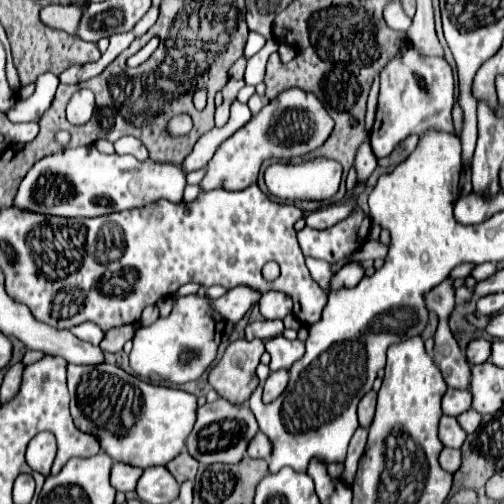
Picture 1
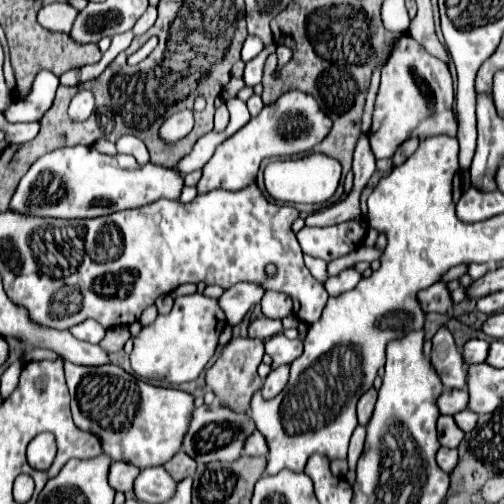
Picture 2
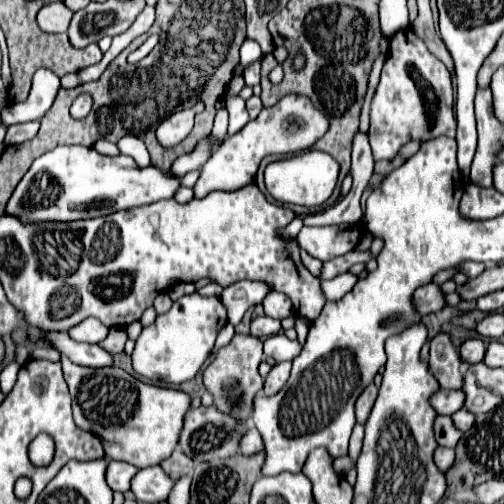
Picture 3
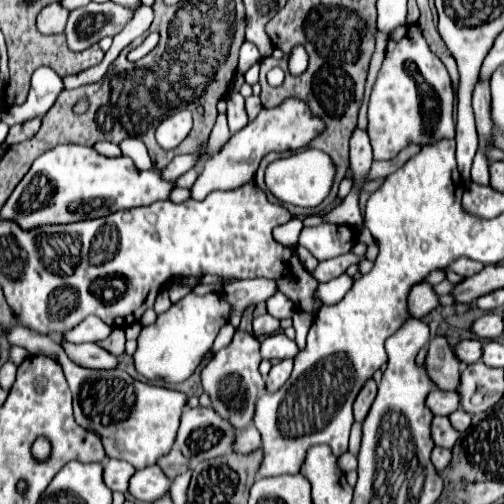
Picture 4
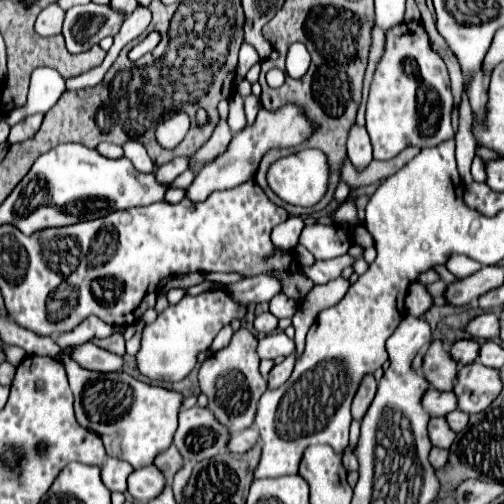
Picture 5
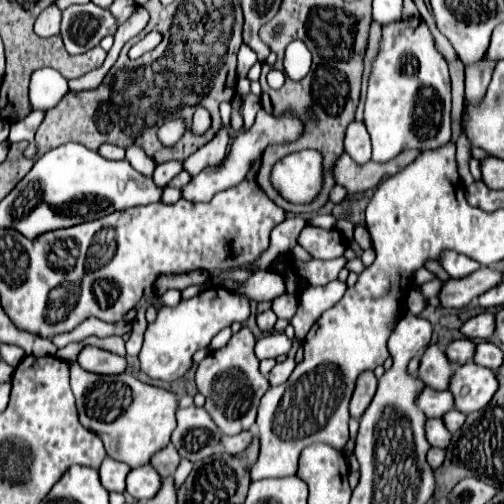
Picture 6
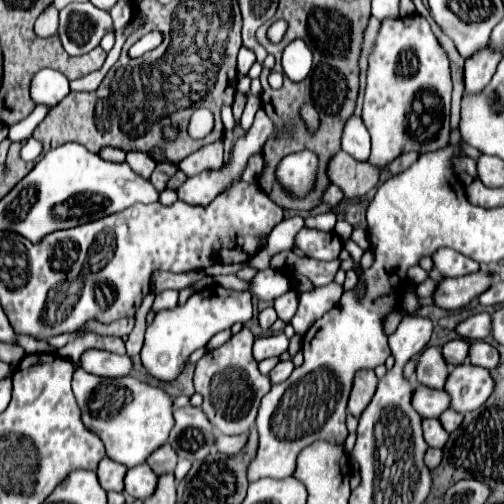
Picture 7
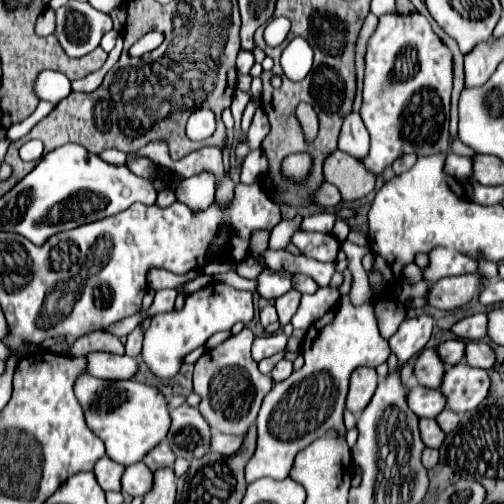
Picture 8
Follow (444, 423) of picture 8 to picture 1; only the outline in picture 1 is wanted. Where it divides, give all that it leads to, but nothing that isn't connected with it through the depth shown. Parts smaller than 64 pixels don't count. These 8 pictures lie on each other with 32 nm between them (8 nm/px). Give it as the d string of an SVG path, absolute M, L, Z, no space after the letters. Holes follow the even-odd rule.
M468 410L468 412L464 412L464 414L458 416L458 422L460 422L460 426L462 426L468 434L474 434L474 432L480 428L482 416L480 416L476 410Z

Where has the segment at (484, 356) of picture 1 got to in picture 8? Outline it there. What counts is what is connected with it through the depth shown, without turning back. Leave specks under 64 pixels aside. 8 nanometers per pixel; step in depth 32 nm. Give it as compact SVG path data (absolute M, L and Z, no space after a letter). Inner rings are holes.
M448 340L448 342L444 342L444 344L438 346L440 358L444 360L446 366L460 364L462 358L464 358L464 350L466 350L466 344L462 340Z

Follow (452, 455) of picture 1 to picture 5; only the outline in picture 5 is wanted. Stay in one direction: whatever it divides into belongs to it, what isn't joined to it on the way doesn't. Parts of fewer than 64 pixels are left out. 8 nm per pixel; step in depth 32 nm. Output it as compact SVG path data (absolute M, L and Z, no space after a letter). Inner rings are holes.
M432 448L430 452L430 464L438 470L438 468L444 468L448 462L448 450L444 448Z

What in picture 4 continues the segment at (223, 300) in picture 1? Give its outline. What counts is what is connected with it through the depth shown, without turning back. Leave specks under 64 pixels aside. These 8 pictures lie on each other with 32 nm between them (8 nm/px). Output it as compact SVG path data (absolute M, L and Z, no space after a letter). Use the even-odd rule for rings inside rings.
M264 278L230 282L222 292L230 304L230 324L234 328L239 326L244 310L252 304L264 302L268 296L272 296L272 292L276 292L276 284L272 284L272 280L264 280Z

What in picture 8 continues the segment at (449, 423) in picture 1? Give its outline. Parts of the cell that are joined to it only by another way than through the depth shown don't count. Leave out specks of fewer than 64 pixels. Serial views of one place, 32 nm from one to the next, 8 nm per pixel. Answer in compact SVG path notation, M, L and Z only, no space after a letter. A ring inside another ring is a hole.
M422 418L420 420L420 434L422 434L422 440L428 448L440 448L446 434L444 430L438 426L436 420L428 420L428 418Z

